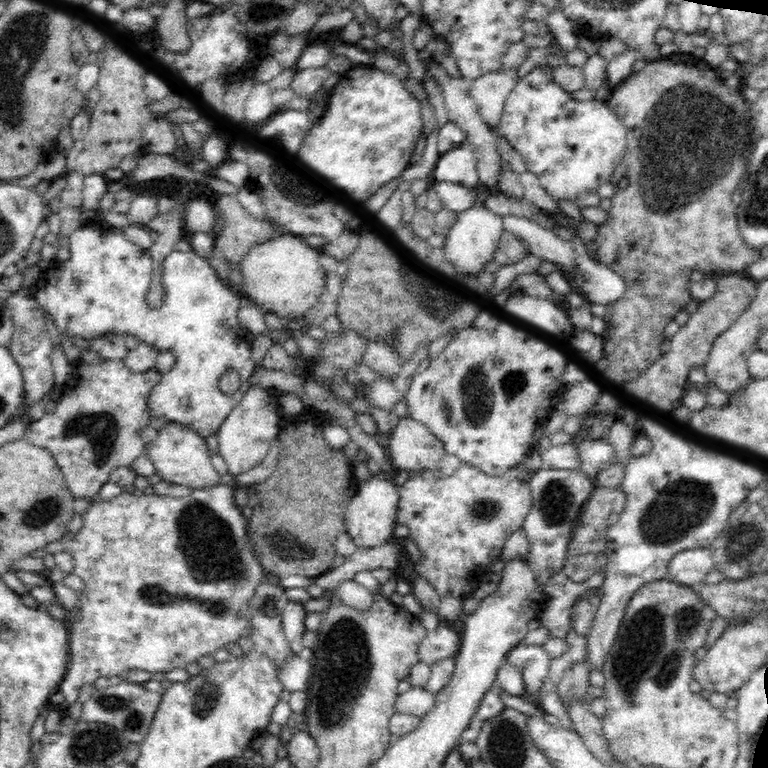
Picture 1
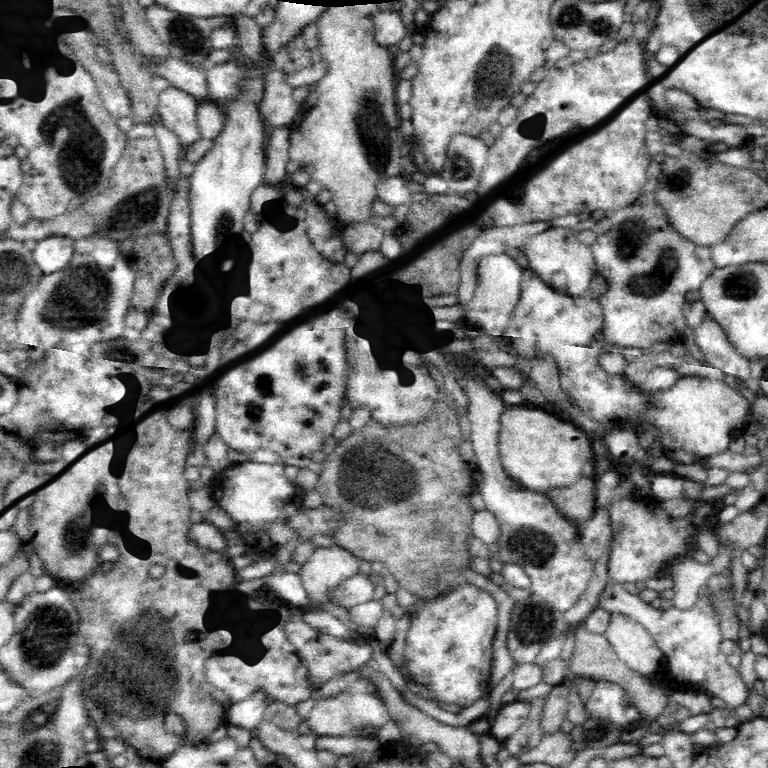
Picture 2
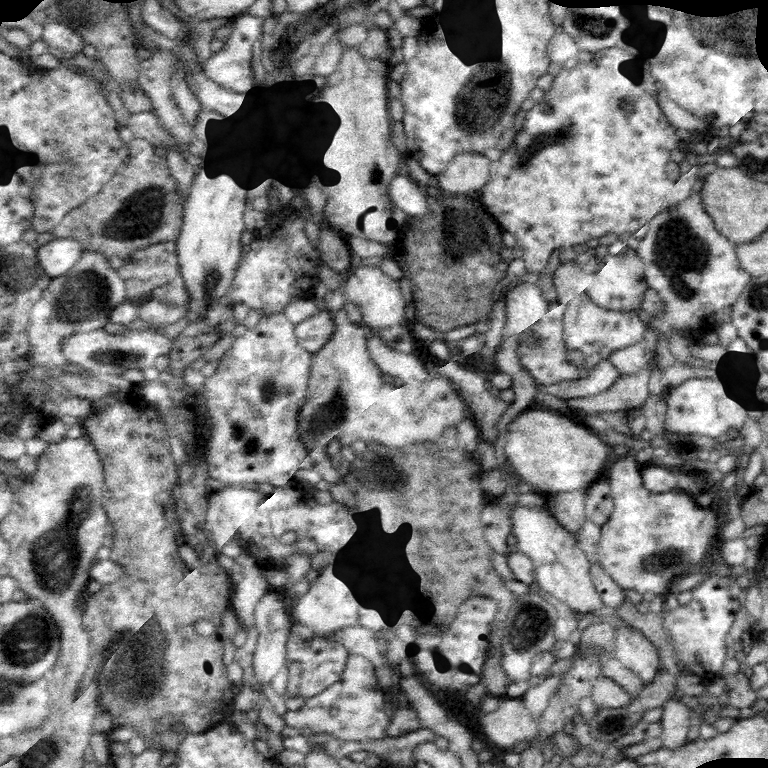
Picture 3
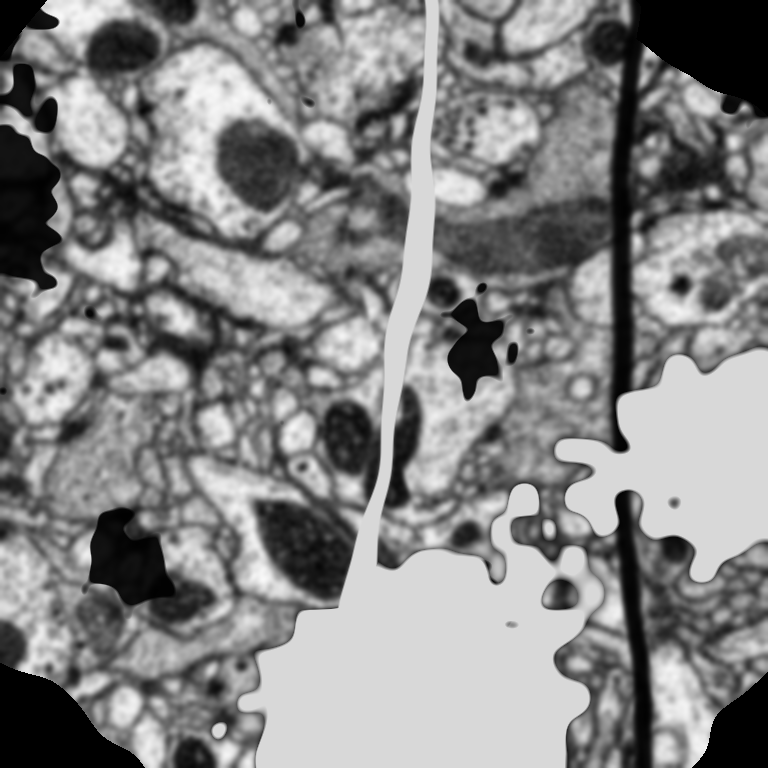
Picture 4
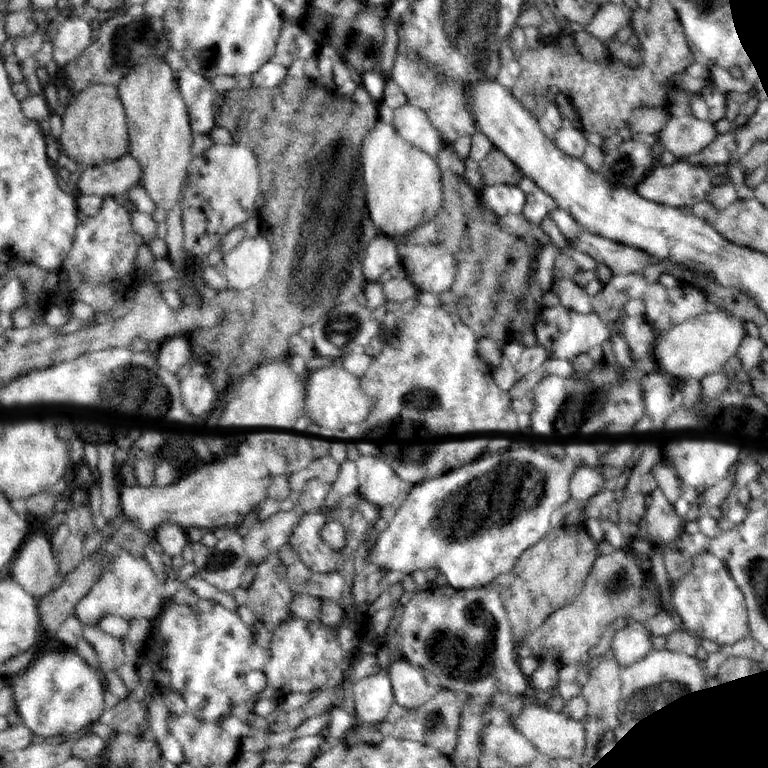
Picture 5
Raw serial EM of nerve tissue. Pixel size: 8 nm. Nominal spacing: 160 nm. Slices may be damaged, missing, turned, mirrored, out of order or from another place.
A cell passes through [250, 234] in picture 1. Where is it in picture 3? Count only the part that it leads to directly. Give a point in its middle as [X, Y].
[569, 508]

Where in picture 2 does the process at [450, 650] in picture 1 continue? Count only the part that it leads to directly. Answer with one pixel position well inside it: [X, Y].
[278, 147]

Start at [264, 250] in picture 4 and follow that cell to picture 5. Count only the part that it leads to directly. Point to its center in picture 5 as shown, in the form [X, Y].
[199, 395]

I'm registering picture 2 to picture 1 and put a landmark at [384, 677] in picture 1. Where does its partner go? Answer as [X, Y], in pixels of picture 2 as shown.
[327, 101]

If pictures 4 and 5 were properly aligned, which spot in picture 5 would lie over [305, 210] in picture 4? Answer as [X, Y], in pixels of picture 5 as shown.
[181, 377]

